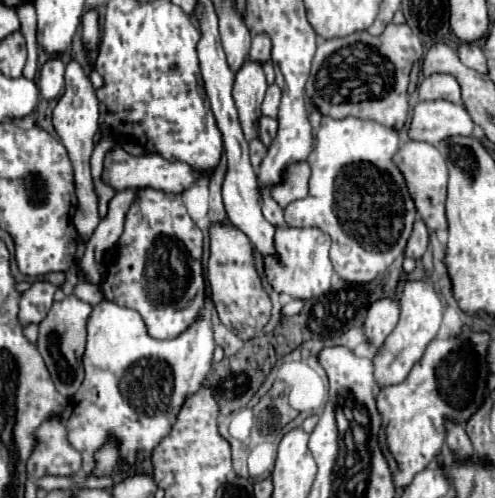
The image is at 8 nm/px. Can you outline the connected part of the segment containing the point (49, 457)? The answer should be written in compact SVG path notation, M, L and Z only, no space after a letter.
M59 418L45 420L37 430L37 440L39 444L27 462L31 478L41 478L43 474L71 476L81 468L81 454L69 446L67 430Z

